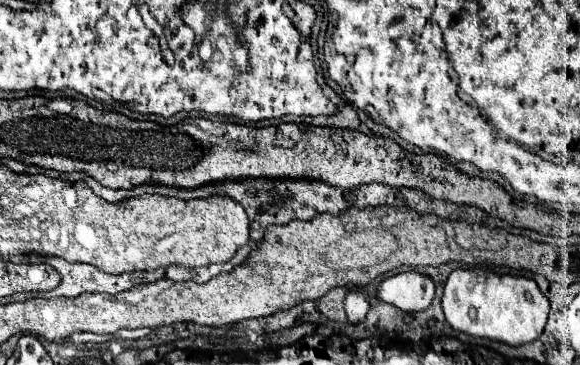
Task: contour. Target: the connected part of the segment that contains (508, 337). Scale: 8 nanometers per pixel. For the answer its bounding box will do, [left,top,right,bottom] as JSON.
[443,270,549,346]

